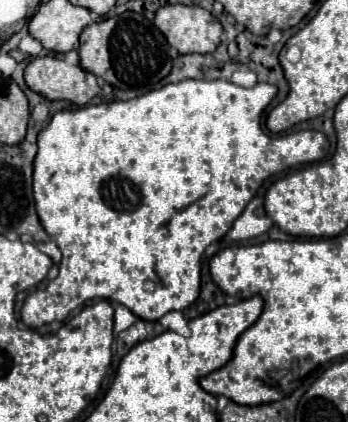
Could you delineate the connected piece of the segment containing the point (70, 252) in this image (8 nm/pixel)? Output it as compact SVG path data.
M182 80L178 84L168 84L160 90L152 90L134 100L56 112L50 124L38 134L38 154L34 160L34 200L44 230L58 244L64 258L60 262L58 278L50 280L44 289L36 289L34 294L30 294L24 300L20 316L25 326L40 328L54 321L64 322L74 312L74 308L82 306L82 302L90 298L108 298L120 302L142 320L160 320L170 310L188 308L200 294L200 258L204 250L212 242L220 240L232 228L234 220L242 214L242 210L252 200L252 196L262 186L262 182L268 176L278 174L286 168L320 162L328 156L330 150L328 138L318 130L299 130L277 135L262 130L260 126L262 112L272 102L276 92L278 88L272 84L256 84L252 88L240 88L228 80Z

